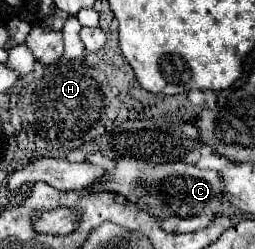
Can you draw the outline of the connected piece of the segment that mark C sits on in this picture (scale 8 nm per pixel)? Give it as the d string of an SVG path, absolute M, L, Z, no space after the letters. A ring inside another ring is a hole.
M119 159L117 167L111 169L111 183L107 183L107 191L125 195L133 203L143 203L147 211L163 223L165 231L171 233L191 233L211 225L211 221L223 213L225 197L223 179L217 171L201 171L185 163L157 165L139 159Z

